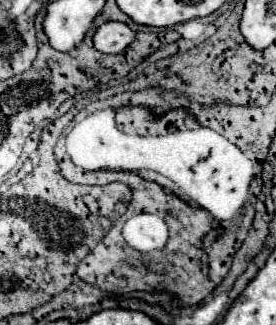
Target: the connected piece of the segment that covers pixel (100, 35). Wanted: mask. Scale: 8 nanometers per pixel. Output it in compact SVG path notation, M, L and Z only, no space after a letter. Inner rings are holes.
M109 21L97 27L93 35L93 47L101 53L115 55L115 53L121 53L133 39L135 39L135 33L125 23Z

